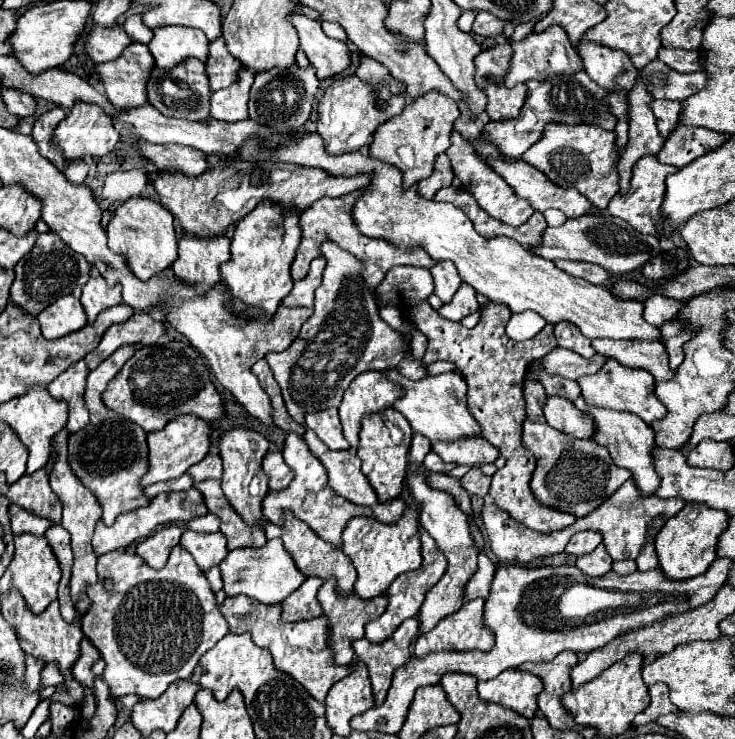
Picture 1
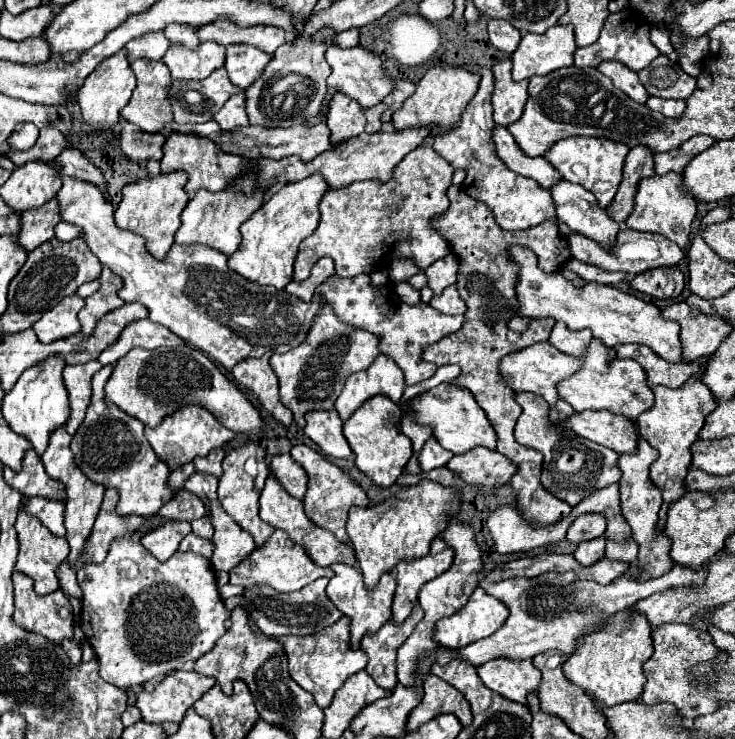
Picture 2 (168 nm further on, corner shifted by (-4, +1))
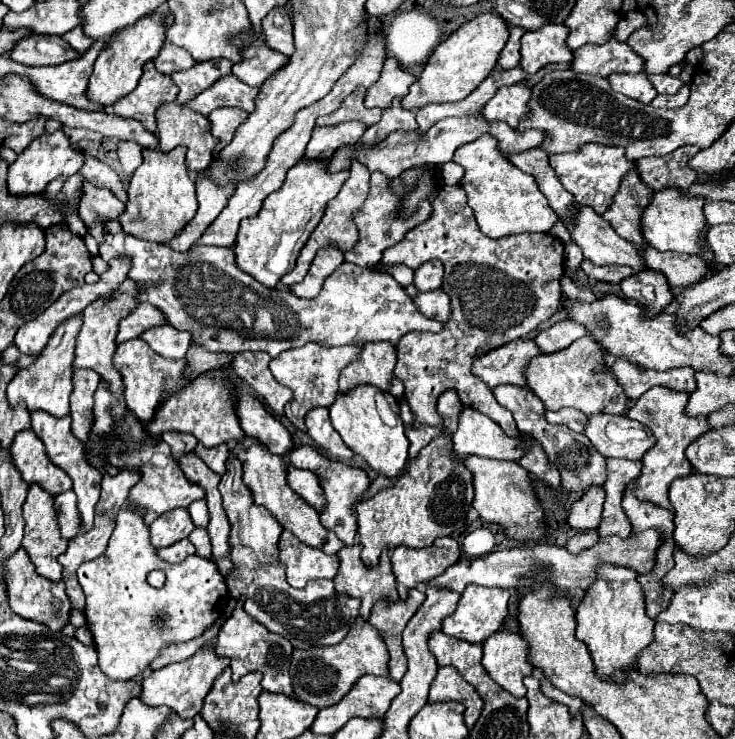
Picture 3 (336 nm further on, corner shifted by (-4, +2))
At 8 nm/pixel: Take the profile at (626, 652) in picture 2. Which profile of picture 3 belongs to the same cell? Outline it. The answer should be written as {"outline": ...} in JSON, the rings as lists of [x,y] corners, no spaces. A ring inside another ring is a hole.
{"outline":[[[601,564],[597,578],[585,592],[585,600],[577,606],[575,636],[589,646],[597,674],[603,678],[625,680],[623,670],[633,666],[637,654],[653,640],[653,620],[645,614],[645,600],[637,582],[637,572],[625,566]]]}

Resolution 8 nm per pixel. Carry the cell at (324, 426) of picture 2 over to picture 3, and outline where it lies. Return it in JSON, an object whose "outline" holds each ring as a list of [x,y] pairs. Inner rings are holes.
{"outline":[[[313,408],[307,416],[305,416],[305,424],[309,428],[309,436],[333,458],[341,458],[341,460],[349,460],[355,456],[355,452],[351,452],[351,448],[345,446],[345,442],[341,440],[341,436],[335,432],[335,428],[331,426],[329,420],[329,410],[327,408]]]}

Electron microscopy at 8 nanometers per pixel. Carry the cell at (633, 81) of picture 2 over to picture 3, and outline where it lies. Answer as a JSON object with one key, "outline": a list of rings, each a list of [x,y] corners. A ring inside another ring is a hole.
{"outline":[[[641,72],[639,74],[613,74],[609,76],[609,84],[615,92],[621,92],[643,104],[649,104],[657,96],[655,88],[647,80],[647,76]]]}

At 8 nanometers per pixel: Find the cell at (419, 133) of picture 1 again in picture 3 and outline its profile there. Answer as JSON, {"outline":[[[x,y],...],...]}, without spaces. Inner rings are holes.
{"outline":[[[485,12],[459,26],[445,42],[441,42],[425,64],[417,82],[409,86],[409,94],[401,100],[403,108],[419,110],[429,102],[459,102],[469,96],[495,68],[499,54],[507,42],[507,22],[497,12]]]}

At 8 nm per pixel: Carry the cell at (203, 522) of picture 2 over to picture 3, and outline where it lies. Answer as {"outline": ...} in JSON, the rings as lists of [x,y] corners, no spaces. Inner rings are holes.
{"outline":[[[195,528],[193,534],[189,536],[189,542],[197,548],[199,556],[211,558],[211,542],[209,542],[209,534],[205,528]]]}

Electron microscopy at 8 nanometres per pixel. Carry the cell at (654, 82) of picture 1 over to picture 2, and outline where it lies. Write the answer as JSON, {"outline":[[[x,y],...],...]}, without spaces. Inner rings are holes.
{"outline":[[[665,55],[655,57],[655,61],[637,75],[649,95],[663,99],[687,99],[697,83],[695,77],[687,75],[677,63],[665,59]]]}

